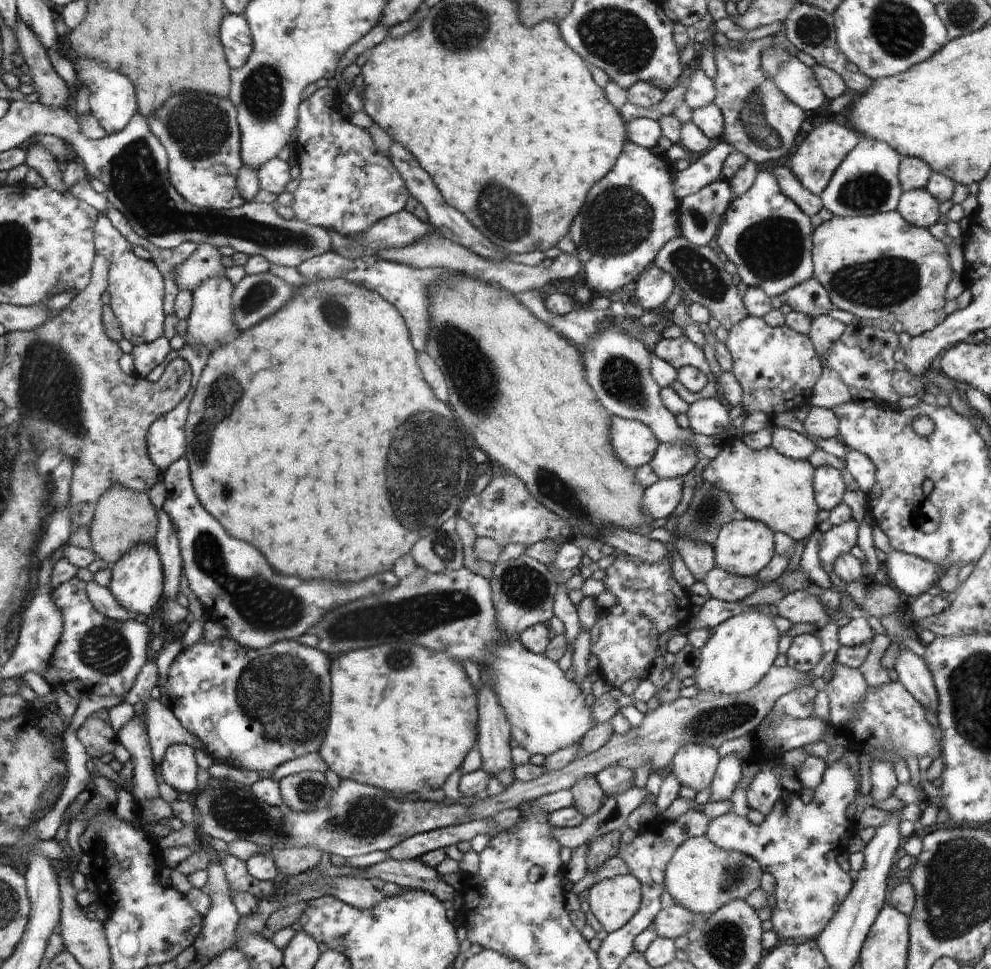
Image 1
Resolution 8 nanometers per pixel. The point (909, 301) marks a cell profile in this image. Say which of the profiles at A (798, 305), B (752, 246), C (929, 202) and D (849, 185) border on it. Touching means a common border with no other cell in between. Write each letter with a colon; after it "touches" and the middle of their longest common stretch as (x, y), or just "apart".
A: touches (825, 290)
B: touches (811, 253)
C: touches (907, 221)
D: touches (863, 216)

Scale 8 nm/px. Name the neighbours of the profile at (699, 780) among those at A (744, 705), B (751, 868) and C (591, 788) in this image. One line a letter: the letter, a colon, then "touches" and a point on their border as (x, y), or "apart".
A: touches (686, 746)
B: apart
C: apart

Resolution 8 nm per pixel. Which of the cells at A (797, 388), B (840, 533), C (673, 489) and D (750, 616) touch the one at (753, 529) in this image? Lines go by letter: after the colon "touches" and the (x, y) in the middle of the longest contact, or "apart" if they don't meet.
A: apart
B: apart
C: apart
D: apart

